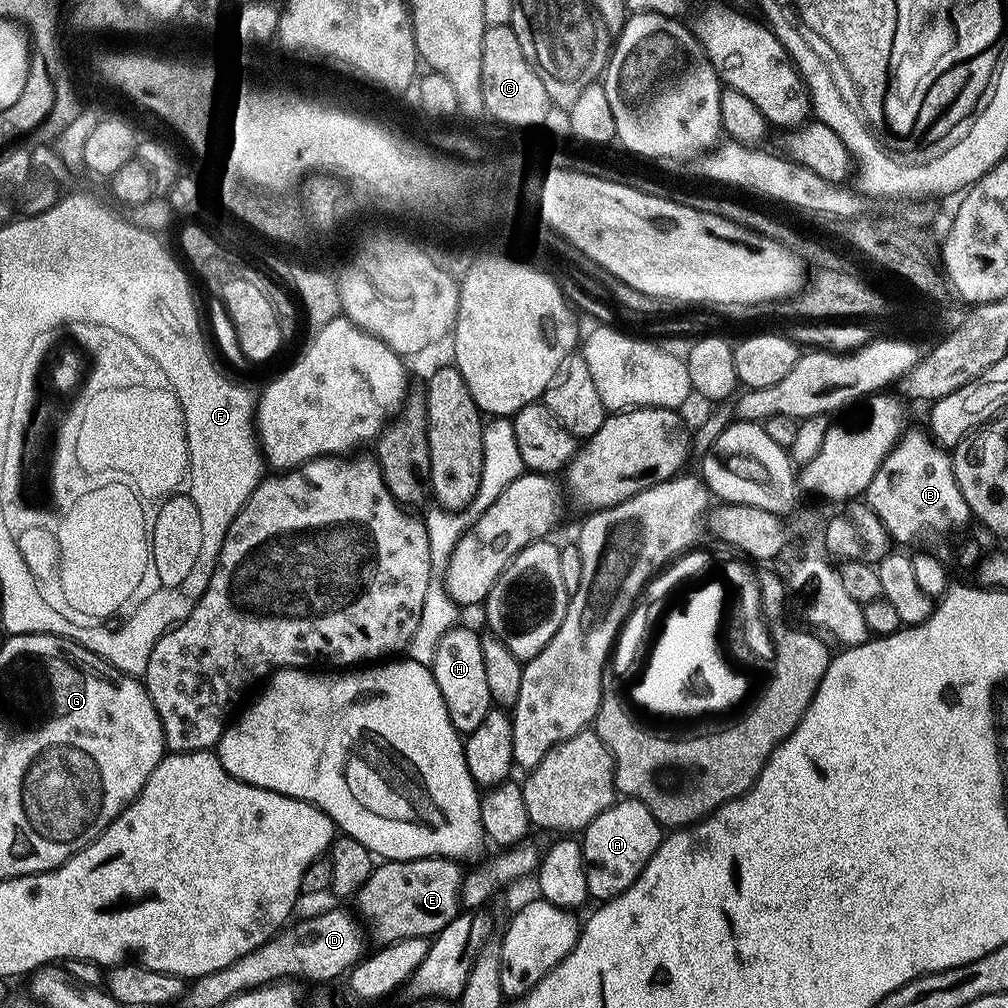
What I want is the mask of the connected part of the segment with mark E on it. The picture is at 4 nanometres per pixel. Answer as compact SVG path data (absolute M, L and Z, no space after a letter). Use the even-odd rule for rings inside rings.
M445 856L377 863L372 876L366 878L355 894L355 911L380 946L393 944L402 938L435 937L462 911L460 884L465 873L460 868L457 861L447 860Z

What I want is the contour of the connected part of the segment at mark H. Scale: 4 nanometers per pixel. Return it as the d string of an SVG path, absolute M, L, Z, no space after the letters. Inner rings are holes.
M462 626L449 629L440 638L430 667L432 677L438 684L439 693L446 702L451 724L461 734L474 731L492 707L492 695L487 685L479 633Z

